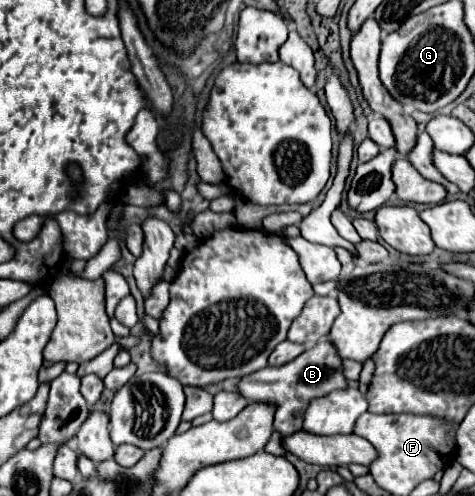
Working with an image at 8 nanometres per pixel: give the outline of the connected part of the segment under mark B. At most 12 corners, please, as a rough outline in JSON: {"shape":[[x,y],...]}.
{"shape":[[329,340],[239,382],[275,402],[275,430],[293,434],[313,398],[347,388]]}

